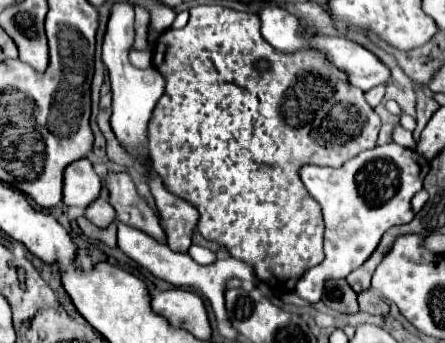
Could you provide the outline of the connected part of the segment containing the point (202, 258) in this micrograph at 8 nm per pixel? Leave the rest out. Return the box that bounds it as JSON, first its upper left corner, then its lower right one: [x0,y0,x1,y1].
[188,245,216,265]

